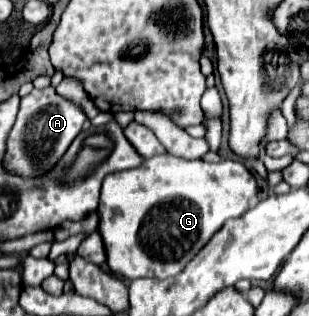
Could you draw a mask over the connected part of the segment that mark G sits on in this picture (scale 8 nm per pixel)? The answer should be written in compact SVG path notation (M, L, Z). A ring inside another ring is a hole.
M157 154L147 158L141 166L109 174L101 188L99 200L99 234L107 252L107 266L113 274L135 278L169 278L177 276L183 266L209 242L209 238L229 220L239 218L251 206L251 198L257 196L259 184L243 162L221 160L217 164L205 160L185 160L169 154Z

